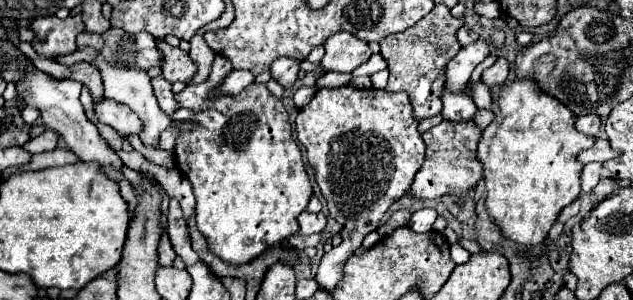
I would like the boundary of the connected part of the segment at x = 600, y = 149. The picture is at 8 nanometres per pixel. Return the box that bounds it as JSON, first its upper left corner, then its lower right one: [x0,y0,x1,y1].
[577,139,617,165]

